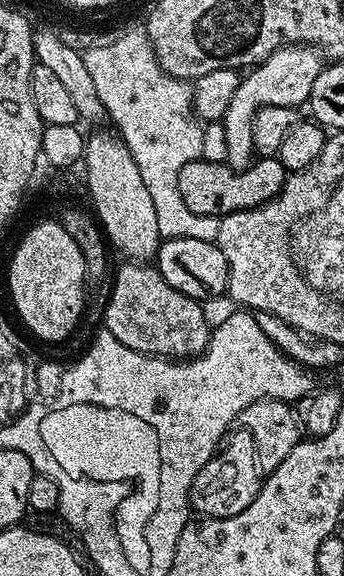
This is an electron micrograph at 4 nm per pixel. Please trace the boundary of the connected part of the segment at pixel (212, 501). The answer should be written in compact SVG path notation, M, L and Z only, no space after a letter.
M241 431L235 433L234 438L231 436L225 442L226 449L225 445L219 448L210 461L204 463L204 467L196 475L196 479L192 479L190 507L195 514L201 515L203 518L240 515L240 511L244 511L244 507L248 507L248 503L252 503L252 499L256 499L258 489L264 480L254 454L252 435Z

